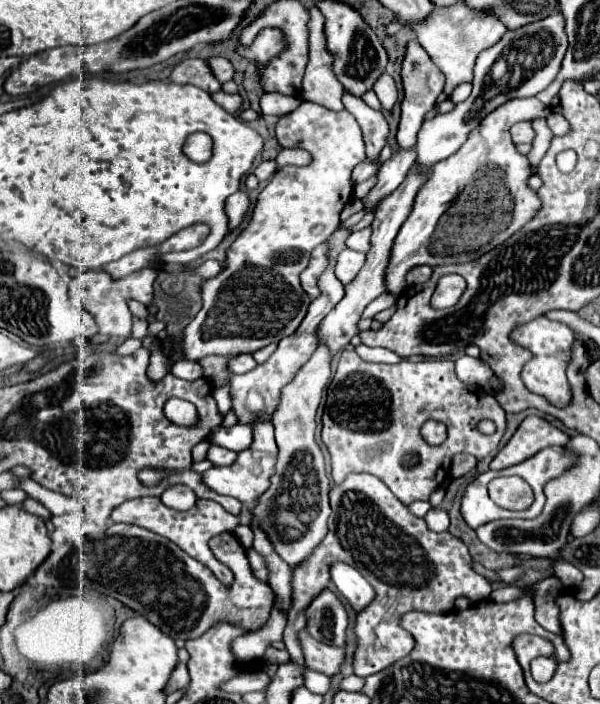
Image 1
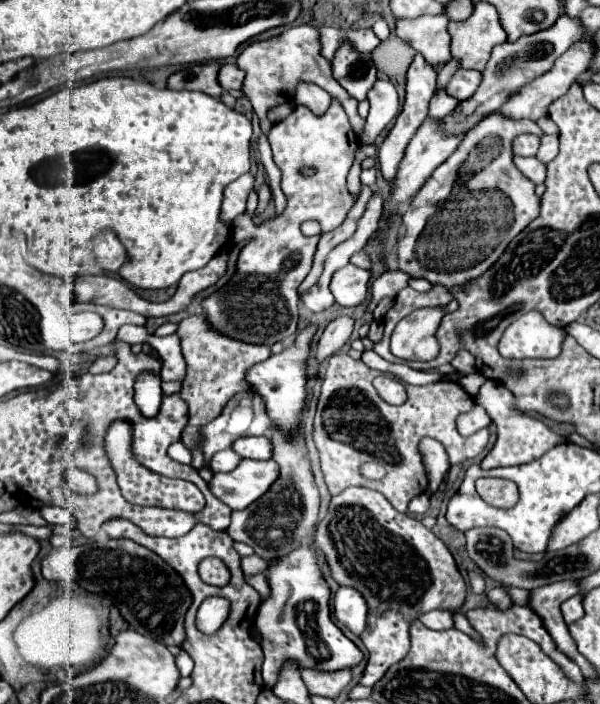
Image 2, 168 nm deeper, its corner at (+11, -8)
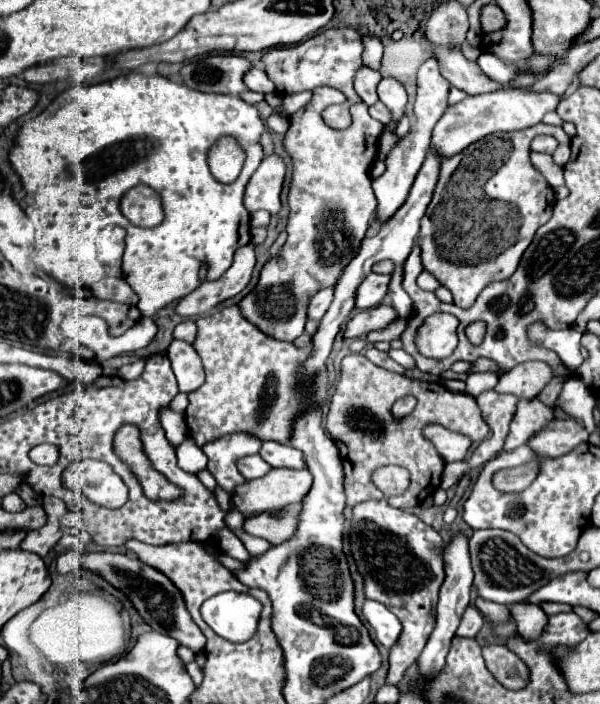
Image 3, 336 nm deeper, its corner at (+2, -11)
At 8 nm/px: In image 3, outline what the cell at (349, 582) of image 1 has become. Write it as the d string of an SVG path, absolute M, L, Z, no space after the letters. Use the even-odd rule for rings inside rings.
M365 600L363 610L361 610L361 620L367 622L375 630L377 640L385 648L391 648L401 632L401 624L397 616L393 616L383 604L373 602L373 600Z

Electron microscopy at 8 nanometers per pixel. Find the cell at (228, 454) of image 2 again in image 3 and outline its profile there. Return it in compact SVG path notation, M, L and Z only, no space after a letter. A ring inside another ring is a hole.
M253 454L253 456L243 456L241 460L237 460L237 470L239 470L247 480L251 480L251 478L261 478L261 476L265 476L265 474L271 470L271 466L269 466L265 460L261 460L259 454Z

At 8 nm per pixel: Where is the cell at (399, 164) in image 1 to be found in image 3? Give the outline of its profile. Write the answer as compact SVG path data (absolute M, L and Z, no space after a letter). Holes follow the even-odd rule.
M333 286L319 290L319 292L311 298L311 302L309 302L309 312L307 312L307 316L313 318L313 320L321 320L321 316L327 312L327 308L329 308L329 304L331 304L331 300L333 300L333 292L335 292Z

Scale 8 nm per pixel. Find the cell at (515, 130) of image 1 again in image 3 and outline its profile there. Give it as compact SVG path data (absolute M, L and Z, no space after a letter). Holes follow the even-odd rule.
M537 136L537 138L533 138L533 142L531 142L531 150L533 152L545 152L545 154L553 154L555 152L555 148L557 148L557 140L555 138L551 138L551 136Z

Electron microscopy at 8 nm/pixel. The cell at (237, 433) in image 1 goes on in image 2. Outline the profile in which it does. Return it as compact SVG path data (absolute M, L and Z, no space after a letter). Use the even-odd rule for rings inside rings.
M240 437L232 449L246 459L272 459L272 441L268 437Z

